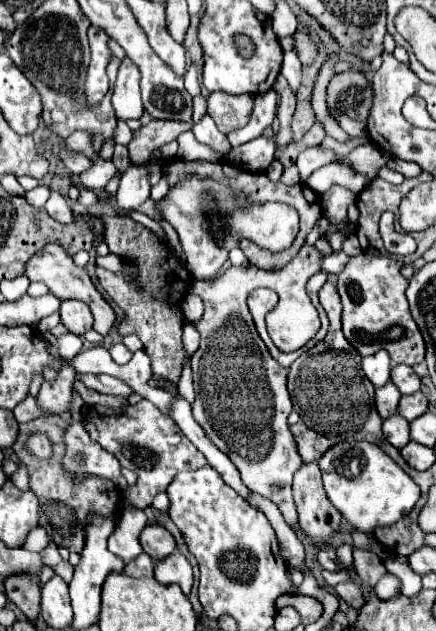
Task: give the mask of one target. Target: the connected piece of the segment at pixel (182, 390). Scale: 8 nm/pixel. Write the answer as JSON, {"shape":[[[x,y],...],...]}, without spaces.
{"shape":[[[186,366],[184,368],[184,374],[182,374],[182,380],[178,382],[178,394],[184,396],[190,404],[194,402],[194,388],[192,388],[192,372],[190,368]]]}

